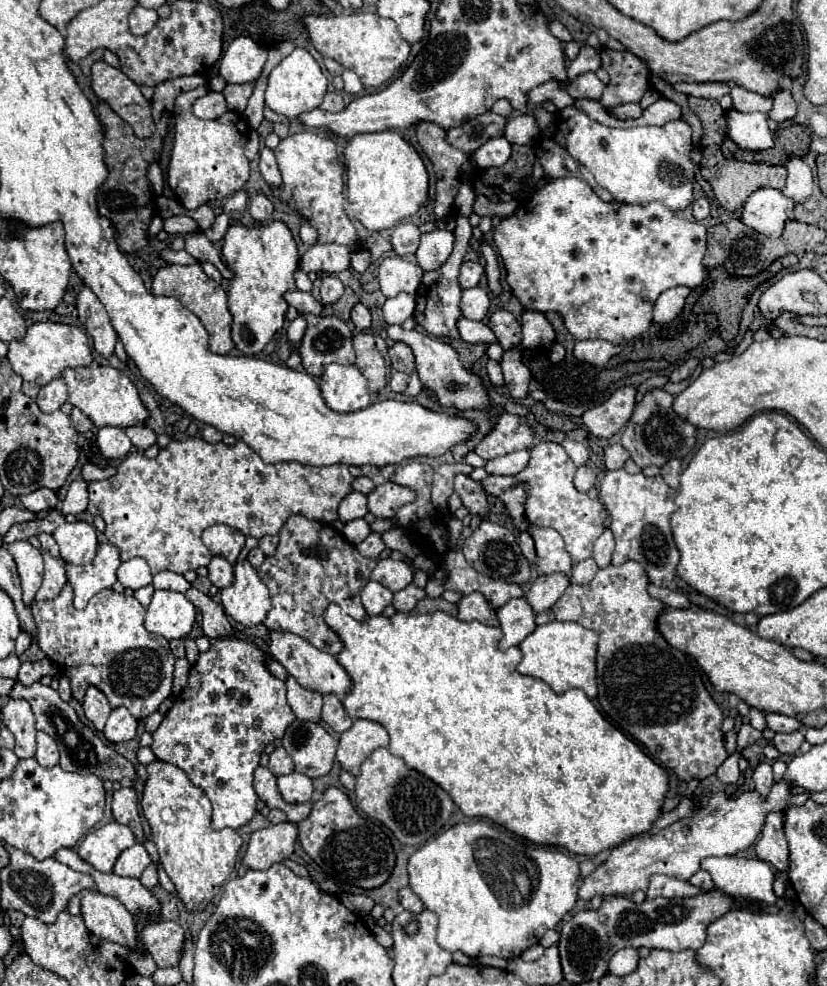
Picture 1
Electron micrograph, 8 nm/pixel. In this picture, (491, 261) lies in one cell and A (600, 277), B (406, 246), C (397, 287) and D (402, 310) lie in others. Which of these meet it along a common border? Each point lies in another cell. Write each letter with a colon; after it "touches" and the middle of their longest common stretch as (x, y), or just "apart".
A: touches (497, 254)
B: apart
C: apart
D: apart

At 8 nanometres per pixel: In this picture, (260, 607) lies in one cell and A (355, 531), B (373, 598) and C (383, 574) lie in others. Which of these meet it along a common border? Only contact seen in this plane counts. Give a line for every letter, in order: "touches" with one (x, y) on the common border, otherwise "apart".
A: apart
B: apart
C: apart

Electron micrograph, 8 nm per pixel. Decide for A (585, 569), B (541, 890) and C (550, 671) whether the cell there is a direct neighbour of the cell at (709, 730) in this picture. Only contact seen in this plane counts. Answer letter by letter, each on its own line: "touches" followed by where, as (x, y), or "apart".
A: touches (587, 582)
B: apart
C: touches (596, 647)

